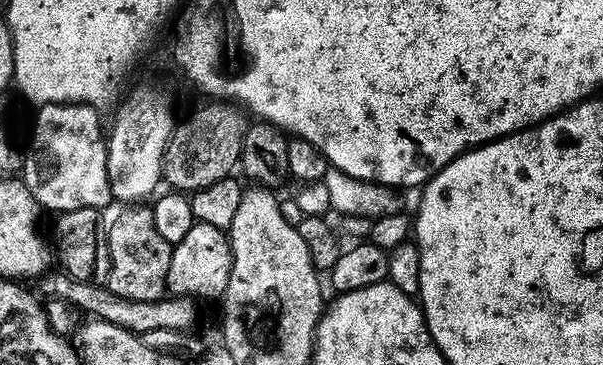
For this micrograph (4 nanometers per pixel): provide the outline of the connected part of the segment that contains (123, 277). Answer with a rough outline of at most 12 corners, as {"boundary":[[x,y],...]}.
{"boundary":[[153,208],[106,225],[105,286],[124,299],[167,296],[172,247]]}

